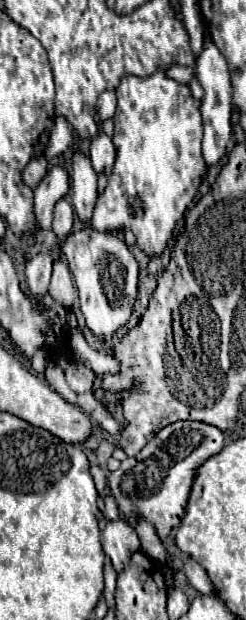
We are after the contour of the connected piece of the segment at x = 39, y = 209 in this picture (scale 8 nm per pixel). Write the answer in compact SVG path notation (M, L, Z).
M53 167L39 187L35 189L35 221L39 229L51 229L53 223L53 207L55 203L65 197L69 191L69 175L63 167Z

